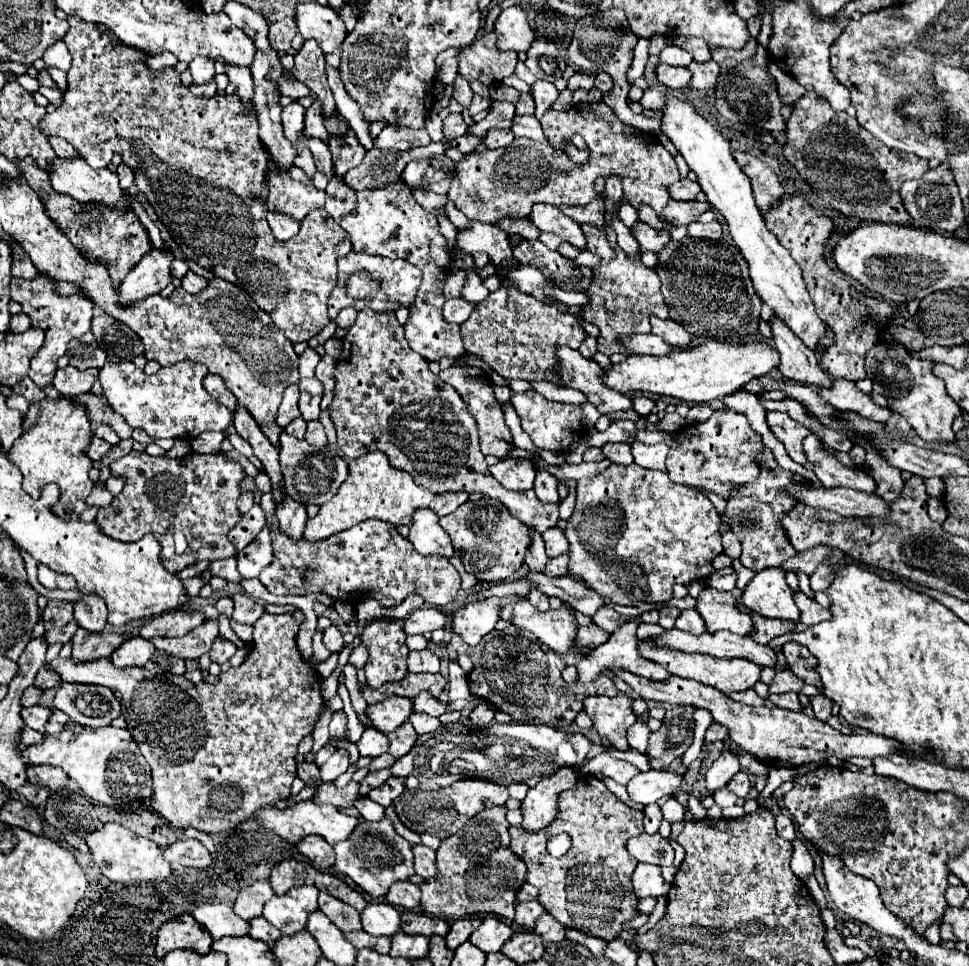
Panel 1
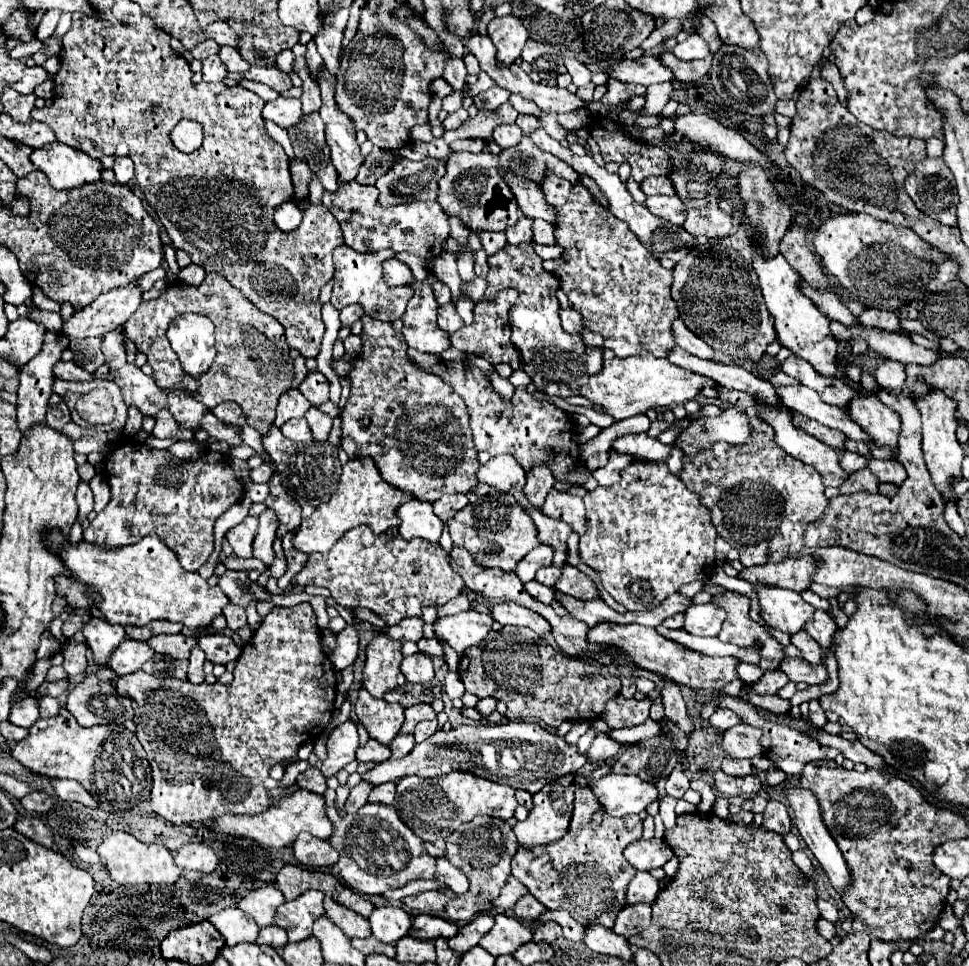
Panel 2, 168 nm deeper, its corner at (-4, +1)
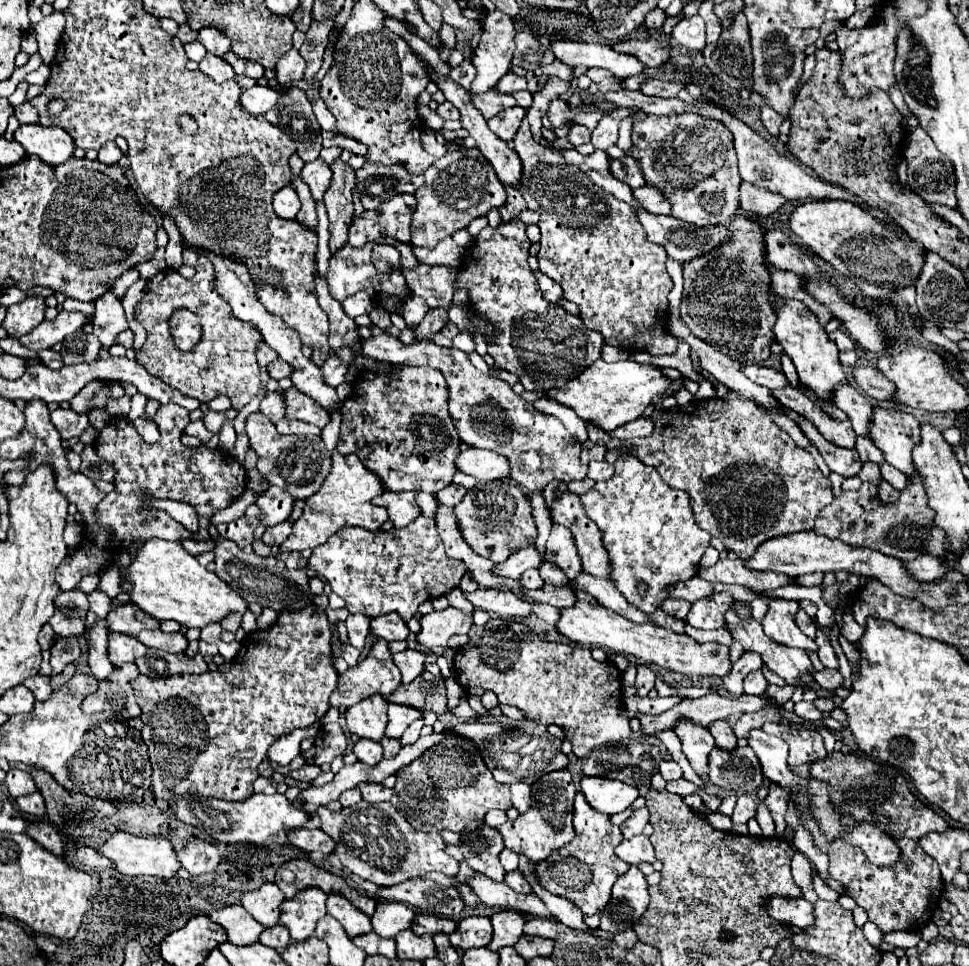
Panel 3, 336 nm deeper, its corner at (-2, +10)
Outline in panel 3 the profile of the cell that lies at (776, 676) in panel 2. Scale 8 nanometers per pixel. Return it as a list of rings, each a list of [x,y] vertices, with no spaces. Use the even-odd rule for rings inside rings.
[[[758,669],[758,671],[752,671],[752,673],[744,679],[744,693],[746,693],[746,695],[764,695],[766,687],[768,687],[768,681],[764,679],[764,675],[762,675],[760,669]]]

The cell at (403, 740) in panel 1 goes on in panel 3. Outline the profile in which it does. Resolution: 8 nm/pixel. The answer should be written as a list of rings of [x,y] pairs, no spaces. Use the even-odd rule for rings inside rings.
[[[382,739],[380,745],[382,745],[382,749],[384,749],[384,759],[396,757],[398,751],[400,751],[400,741],[398,741],[398,739],[394,739],[394,741],[392,741],[392,739]]]

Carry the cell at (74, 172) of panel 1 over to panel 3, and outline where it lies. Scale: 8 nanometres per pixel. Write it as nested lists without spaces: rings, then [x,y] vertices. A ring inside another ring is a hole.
[[[20,125],[14,131],[14,139],[26,149],[28,155],[38,155],[46,163],[58,165],[72,157],[74,143],[60,127],[42,127],[42,125]]]

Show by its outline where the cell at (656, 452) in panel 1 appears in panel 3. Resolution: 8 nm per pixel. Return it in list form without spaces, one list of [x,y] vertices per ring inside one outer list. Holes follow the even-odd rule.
[[[638,417],[630,423],[624,423],[622,427],[618,427],[616,431],[612,431],[614,437],[618,439],[630,439],[630,437],[648,437],[654,429],[654,423],[650,419],[644,419],[644,417]]]

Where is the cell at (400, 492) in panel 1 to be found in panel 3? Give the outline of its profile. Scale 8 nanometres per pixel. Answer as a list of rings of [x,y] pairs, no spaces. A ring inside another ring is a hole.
[[[334,451],[330,475],[324,479],[322,487],[312,497],[306,499],[304,513],[292,525],[292,533],[280,545],[280,551],[286,553],[286,551],[314,549],[314,547],[326,543],[330,535],[334,535],[336,531],[340,531],[346,525],[364,527],[368,531],[378,531],[380,525],[384,521],[388,521],[388,513],[384,511],[384,507],[372,505],[372,499],[376,495],[380,495],[382,491],[384,491],[384,487],[378,483],[376,475],[372,475],[366,467],[362,467],[362,463],[360,463],[360,459],[356,459],[356,455],[342,457],[342,455],[338,455],[338,451]]]

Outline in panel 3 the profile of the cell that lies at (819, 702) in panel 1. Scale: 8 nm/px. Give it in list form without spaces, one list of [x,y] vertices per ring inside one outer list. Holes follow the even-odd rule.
[[[800,701],[794,707],[794,713],[804,721],[822,721],[822,713],[808,701]]]

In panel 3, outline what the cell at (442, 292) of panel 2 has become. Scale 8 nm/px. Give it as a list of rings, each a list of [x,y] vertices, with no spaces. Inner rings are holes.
[[[416,265],[410,269],[406,267],[400,273],[404,275],[408,289],[414,295],[420,295],[430,309],[440,307],[440,309],[448,311],[452,307],[452,295],[454,295],[452,273],[456,273],[454,267]]]

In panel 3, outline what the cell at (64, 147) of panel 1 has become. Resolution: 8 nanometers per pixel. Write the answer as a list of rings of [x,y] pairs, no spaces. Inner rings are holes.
[[[24,101],[24,103],[16,105],[14,115],[18,117],[20,123],[38,123],[38,111],[30,105],[30,101]]]

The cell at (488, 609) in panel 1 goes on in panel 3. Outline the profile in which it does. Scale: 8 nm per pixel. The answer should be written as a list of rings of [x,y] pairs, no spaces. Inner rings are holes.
[[[454,607],[432,611],[420,619],[420,631],[416,643],[430,651],[432,647],[446,647],[448,639],[458,633],[468,633],[472,627],[472,615],[466,615]]]

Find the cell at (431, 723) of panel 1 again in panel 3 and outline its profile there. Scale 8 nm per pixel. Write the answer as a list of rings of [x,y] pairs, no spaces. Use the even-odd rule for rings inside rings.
[[[424,719],[414,721],[414,723],[404,731],[404,735],[400,737],[402,747],[404,747],[404,745],[412,745],[412,743],[416,743],[416,739],[420,737],[420,729],[422,729],[422,727],[424,727]]]

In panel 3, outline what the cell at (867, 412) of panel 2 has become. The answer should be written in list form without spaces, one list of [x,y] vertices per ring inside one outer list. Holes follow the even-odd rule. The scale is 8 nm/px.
[[[874,409],[872,415],[872,443],[884,453],[886,461],[902,471],[908,479],[914,477],[912,449],[920,443],[920,423],[906,411]]]

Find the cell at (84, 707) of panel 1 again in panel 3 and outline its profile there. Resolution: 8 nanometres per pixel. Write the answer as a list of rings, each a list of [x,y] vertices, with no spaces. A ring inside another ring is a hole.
[[[126,663],[122,669],[114,669],[106,681],[98,683],[98,689],[88,695],[82,703],[84,713],[100,713],[100,711],[116,711],[122,713],[124,719],[140,717],[142,709],[136,703],[130,681],[138,677],[138,667],[134,663]]]

